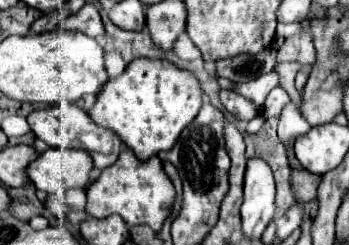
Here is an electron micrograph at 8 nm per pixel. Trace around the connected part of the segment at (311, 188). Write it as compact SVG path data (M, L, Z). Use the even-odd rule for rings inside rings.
M294 171L294 175L292 175L292 185L294 185L294 189L296 189L296 195L298 195L304 203L316 199L318 183L320 183L320 177L318 177L318 175L300 173L300 171Z

